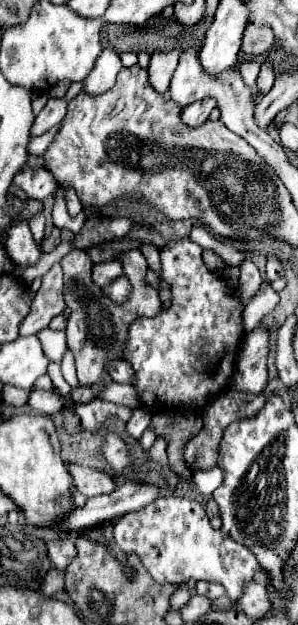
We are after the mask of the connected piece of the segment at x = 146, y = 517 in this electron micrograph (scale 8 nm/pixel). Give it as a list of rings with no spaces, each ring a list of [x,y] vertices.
[[[165,496],[147,504],[143,510],[129,512],[115,522],[113,540],[119,550],[139,554],[147,572],[159,584],[185,584],[187,580],[217,582],[225,588],[227,598],[237,604],[243,586],[253,582],[261,566],[253,552],[219,530],[213,530],[203,506],[189,498]]]

